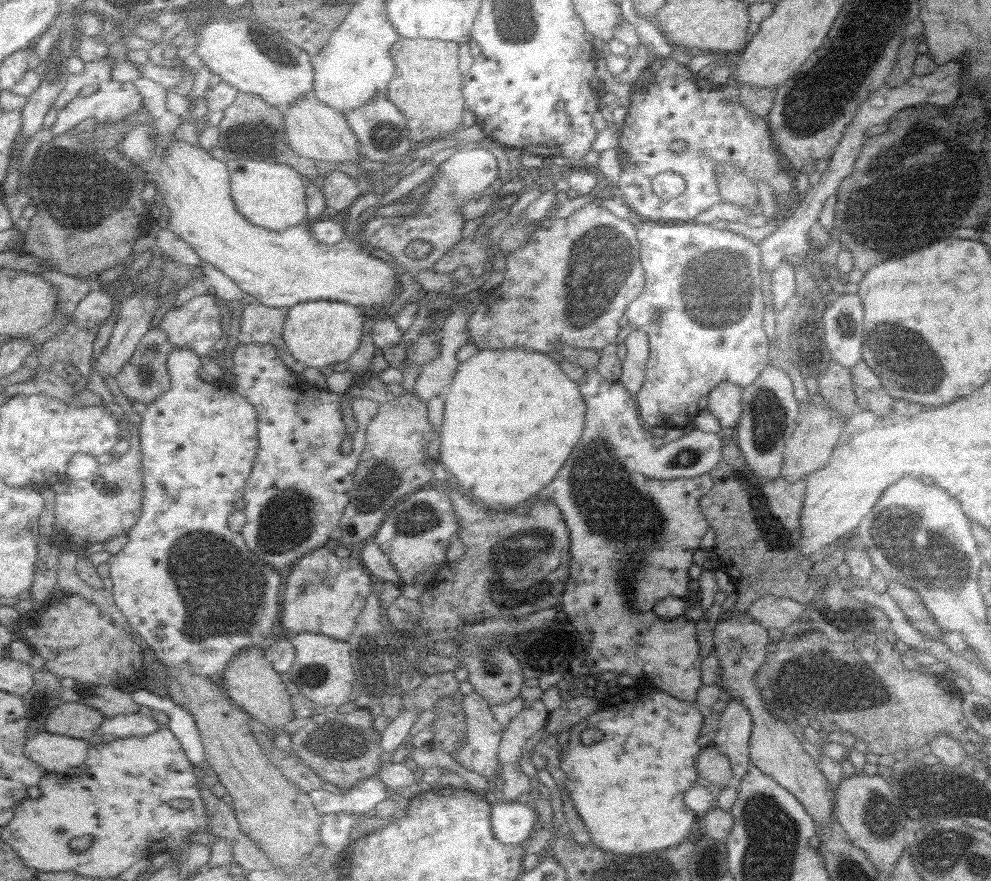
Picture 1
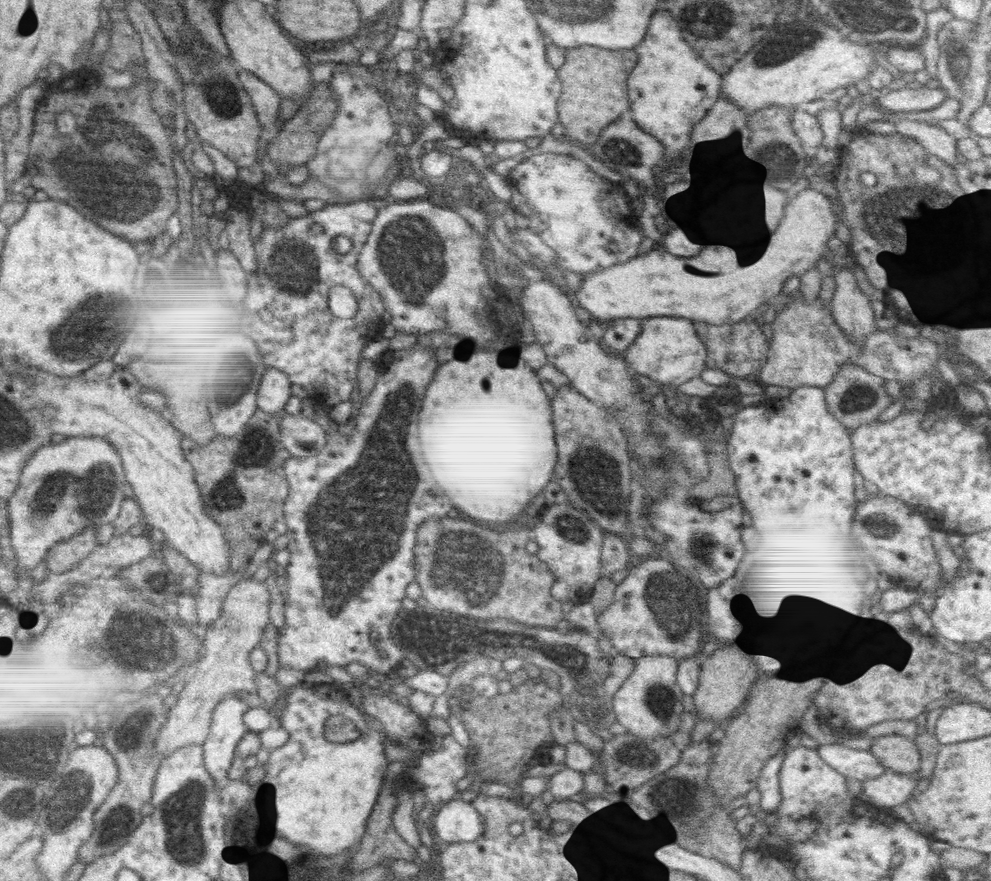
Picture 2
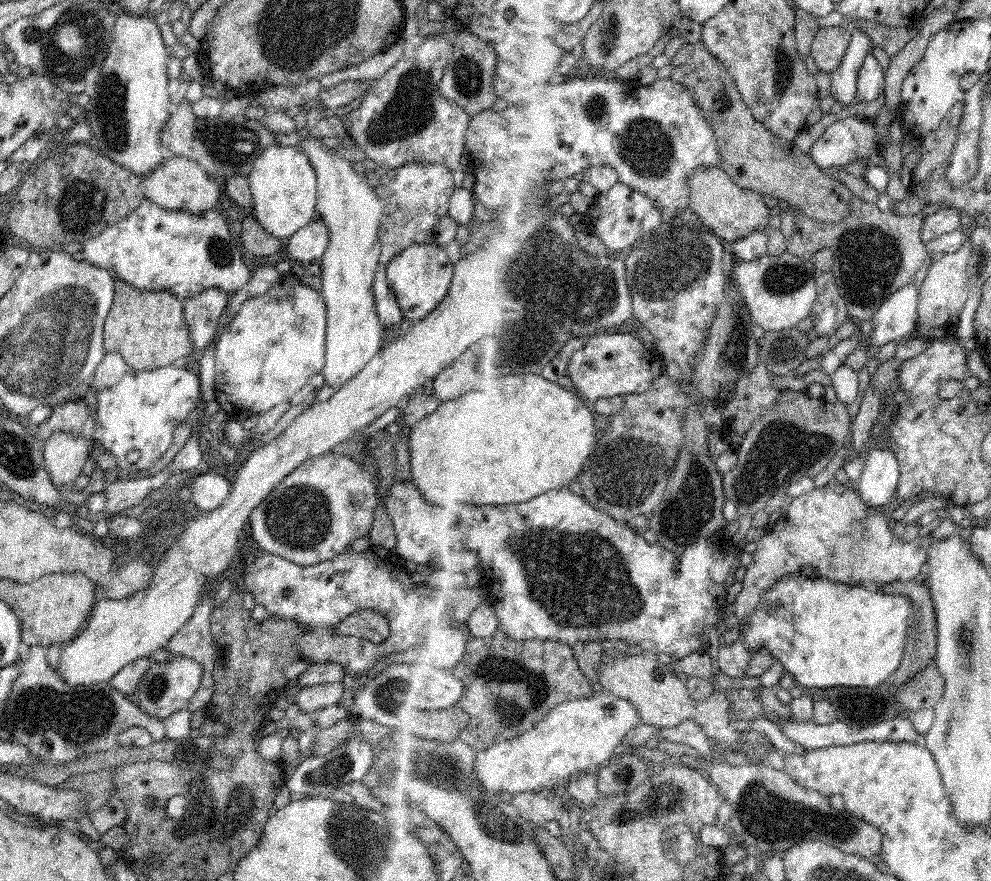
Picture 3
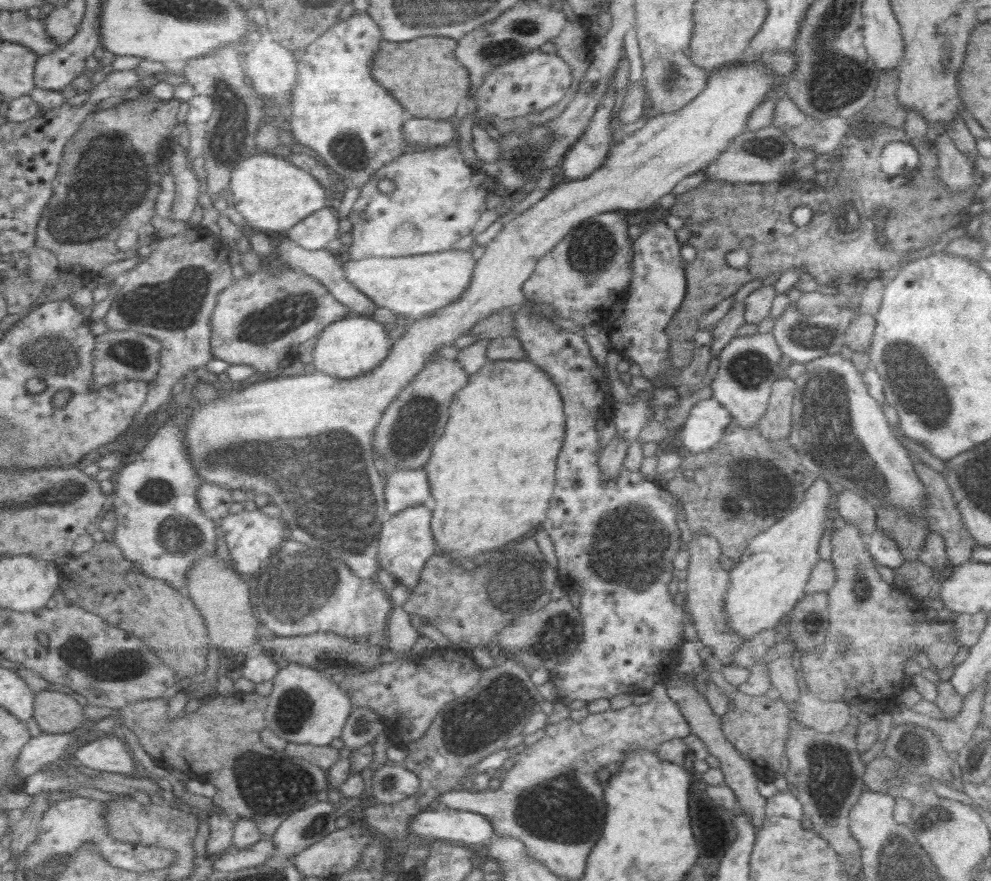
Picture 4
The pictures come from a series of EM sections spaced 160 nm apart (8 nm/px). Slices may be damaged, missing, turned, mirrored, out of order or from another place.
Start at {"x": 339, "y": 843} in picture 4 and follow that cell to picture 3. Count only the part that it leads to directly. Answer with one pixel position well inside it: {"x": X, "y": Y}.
{"x": 942, "y": 296}

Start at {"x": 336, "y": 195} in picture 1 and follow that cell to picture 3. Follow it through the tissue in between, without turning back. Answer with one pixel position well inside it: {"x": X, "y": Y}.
{"x": 259, "y": 241}

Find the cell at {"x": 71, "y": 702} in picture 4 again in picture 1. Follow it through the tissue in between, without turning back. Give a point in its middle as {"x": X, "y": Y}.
{"x": 74, "y": 720}

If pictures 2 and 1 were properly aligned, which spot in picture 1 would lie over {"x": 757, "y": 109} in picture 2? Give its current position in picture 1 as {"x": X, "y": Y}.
{"x": 263, "y": 87}

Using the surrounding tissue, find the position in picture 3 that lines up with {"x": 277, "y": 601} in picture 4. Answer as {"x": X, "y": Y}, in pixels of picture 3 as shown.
{"x": 687, "y": 243}

